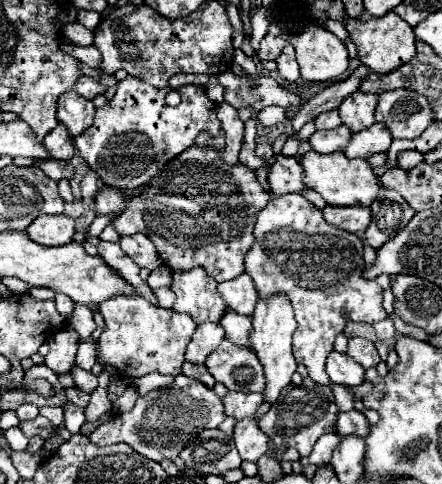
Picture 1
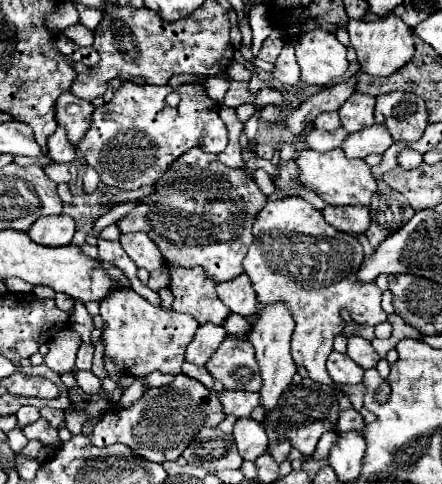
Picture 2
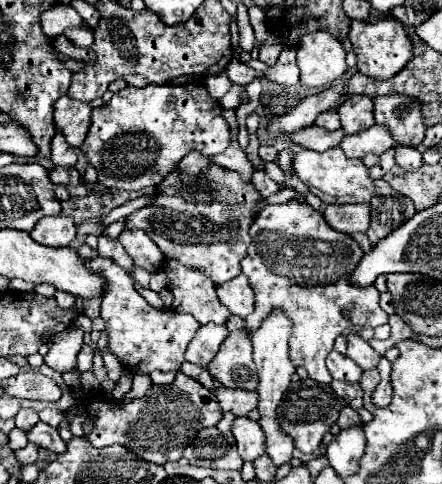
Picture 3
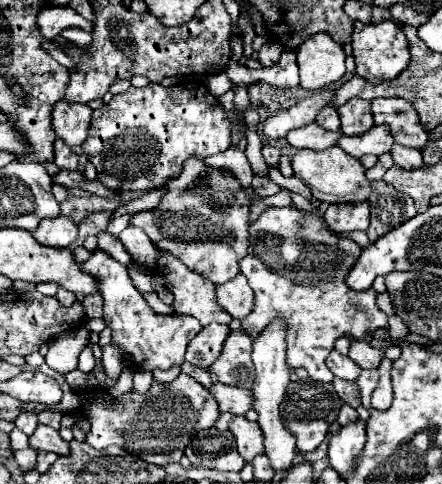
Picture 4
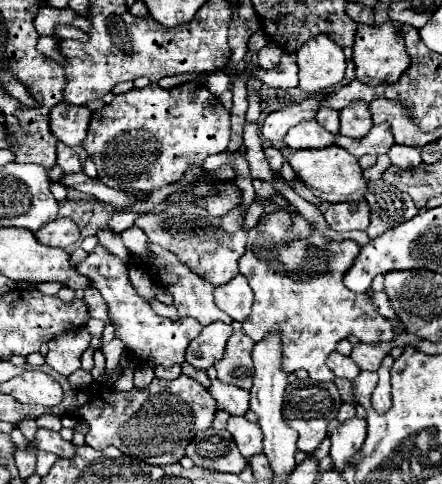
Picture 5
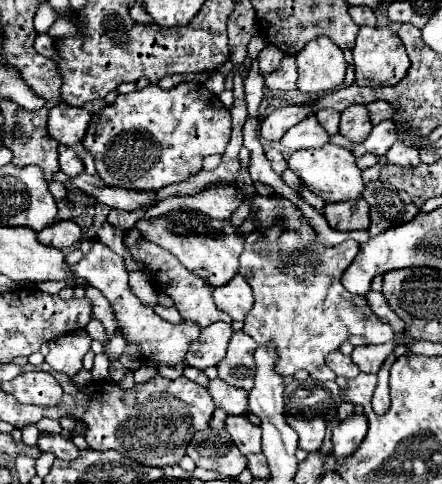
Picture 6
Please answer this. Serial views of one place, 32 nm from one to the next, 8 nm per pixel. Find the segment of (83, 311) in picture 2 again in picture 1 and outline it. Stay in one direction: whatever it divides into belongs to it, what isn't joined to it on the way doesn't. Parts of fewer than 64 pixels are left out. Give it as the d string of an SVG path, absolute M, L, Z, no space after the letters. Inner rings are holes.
M75 304L68 319L69 325L79 334L80 340L87 340L96 329L92 311L84 305Z

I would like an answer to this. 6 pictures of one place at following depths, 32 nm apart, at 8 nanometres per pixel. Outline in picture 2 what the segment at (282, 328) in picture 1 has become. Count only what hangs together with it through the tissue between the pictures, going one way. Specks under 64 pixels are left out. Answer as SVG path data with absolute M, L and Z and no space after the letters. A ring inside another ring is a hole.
M276 302L276 304L260 306L256 324L254 324L252 332L248 334L248 342L256 350L256 360L260 364L260 372L262 372L262 380L264 380L262 390L260 390L262 406L266 406L268 410L272 410L276 406L280 394L284 392L284 388L292 382L292 376L296 374L296 364L290 354L290 338L292 338L294 326L296 324L292 320L292 312L288 312L288 306Z

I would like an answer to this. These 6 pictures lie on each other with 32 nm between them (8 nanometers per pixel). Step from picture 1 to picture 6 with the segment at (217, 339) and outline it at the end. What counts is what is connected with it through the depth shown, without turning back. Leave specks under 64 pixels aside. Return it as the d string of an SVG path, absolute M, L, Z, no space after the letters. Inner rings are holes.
M226 322L210 324L200 332L200 336L190 344L186 354L186 364L206 370L208 366L216 366L228 348L228 340L232 336L232 326Z

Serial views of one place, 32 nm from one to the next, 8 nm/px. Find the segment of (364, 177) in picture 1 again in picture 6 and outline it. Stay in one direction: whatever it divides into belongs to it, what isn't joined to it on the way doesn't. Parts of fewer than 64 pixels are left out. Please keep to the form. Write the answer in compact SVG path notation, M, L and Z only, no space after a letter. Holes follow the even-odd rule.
M326 144L322 148L298 150L288 158L288 166L302 180L302 184L310 188L316 196L320 196L324 202L358 200L364 192L362 170L356 166L356 158L342 146Z

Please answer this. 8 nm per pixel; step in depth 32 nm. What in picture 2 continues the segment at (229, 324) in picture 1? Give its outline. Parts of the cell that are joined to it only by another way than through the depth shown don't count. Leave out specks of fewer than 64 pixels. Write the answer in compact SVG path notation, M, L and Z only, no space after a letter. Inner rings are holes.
M228 314L224 320L224 328L228 332L228 336L236 336L236 340L246 340L248 332L252 330L248 318L244 316L236 316L236 314Z

